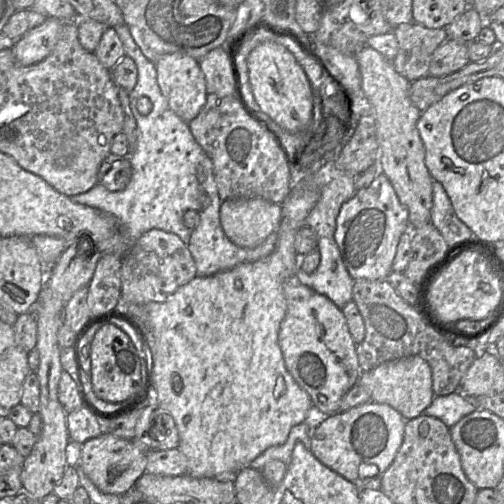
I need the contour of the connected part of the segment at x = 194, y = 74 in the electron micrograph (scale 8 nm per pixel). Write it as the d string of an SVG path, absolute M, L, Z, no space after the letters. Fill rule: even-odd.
M182 53L160 57L155 62L157 82L171 110L189 123L207 100L206 81L199 61Z

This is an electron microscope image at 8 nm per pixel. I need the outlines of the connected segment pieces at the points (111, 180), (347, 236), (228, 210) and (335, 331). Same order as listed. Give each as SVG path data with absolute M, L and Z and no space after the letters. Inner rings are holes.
M111 152L102 161L98 172L98 183L110 191L121 191L127 187L132 176L129 156L121 157Z
M378 173L373 182L365 189L359 190L339 211L336 219L334 238L338 245L344 265L354 280L386 280L392 272L401 235L409 230L408 210L401 204L396 192L383 173Z
M262 198L228 199L221 203L220 223L235 245L256 248L277 231L281 212L281 204Z
M292 277L283 286L287 301L286 315L278 335L279 345L289 373L309 394L313 406L325 415L339 412L343 396L358 382L361 370L356 344L342 309Z

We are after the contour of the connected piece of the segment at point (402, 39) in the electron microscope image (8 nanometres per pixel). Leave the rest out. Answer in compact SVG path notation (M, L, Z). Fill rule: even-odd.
M414 21L393 29L398 53L393 58L395 70L409 82L428 76L434 51L447 39L446 28L431 29Z

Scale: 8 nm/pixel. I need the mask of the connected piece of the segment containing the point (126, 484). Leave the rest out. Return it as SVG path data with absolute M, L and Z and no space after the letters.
M108 431L79 445L69 456L69 465L82 468L86 476L103 493L124 495L134 487L135 482L146 473L147 451L133 440L119 438Z

